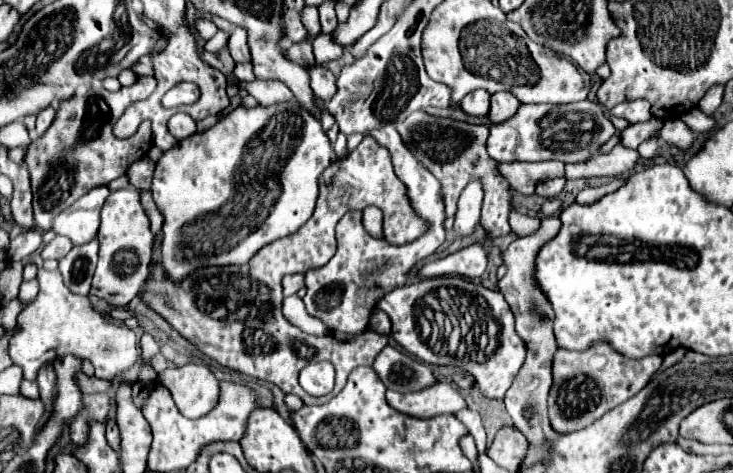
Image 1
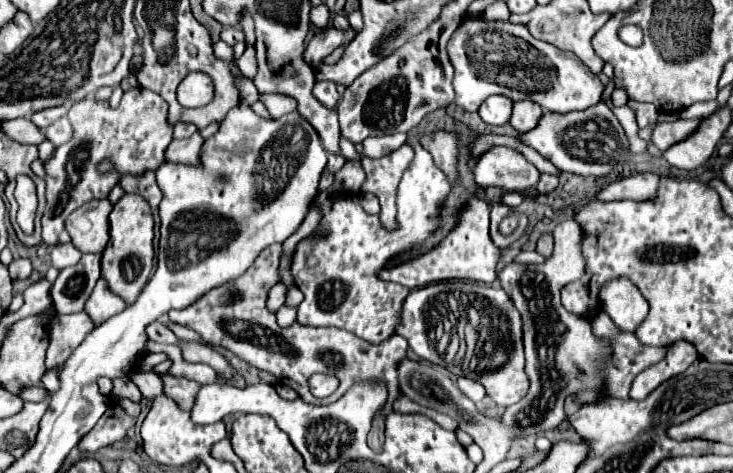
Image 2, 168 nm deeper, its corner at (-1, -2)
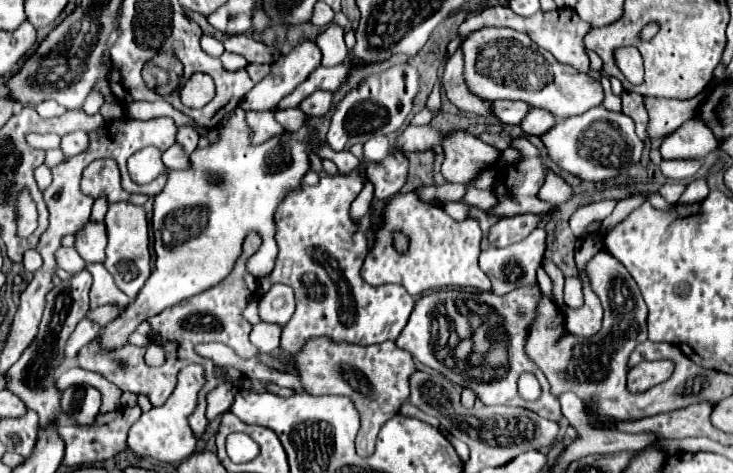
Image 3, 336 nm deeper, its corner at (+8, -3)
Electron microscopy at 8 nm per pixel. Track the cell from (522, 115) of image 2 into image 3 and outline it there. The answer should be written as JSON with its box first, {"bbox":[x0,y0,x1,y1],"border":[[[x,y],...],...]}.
{"bbox":[519,107,555,135],"border":[[[531,107],[527,115],[521,119],[519,127],[525,135],[541,135],[545,133],[545,129],[551,129],[553,123],[555,123],[555,117],[551,113],[547,113],[545,109]]]}

